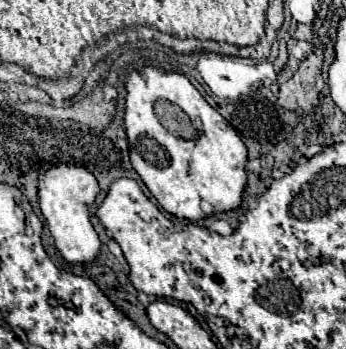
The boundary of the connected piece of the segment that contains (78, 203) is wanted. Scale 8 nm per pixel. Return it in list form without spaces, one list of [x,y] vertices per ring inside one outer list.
[[[52,166],[38,184],[38,198],[42,216],[50,228],[54,244],[68,264],[90,264],[98,258],[100,238],[90,224],[90,206],[98,196],[98,182],[86,168],[80,166]]]

